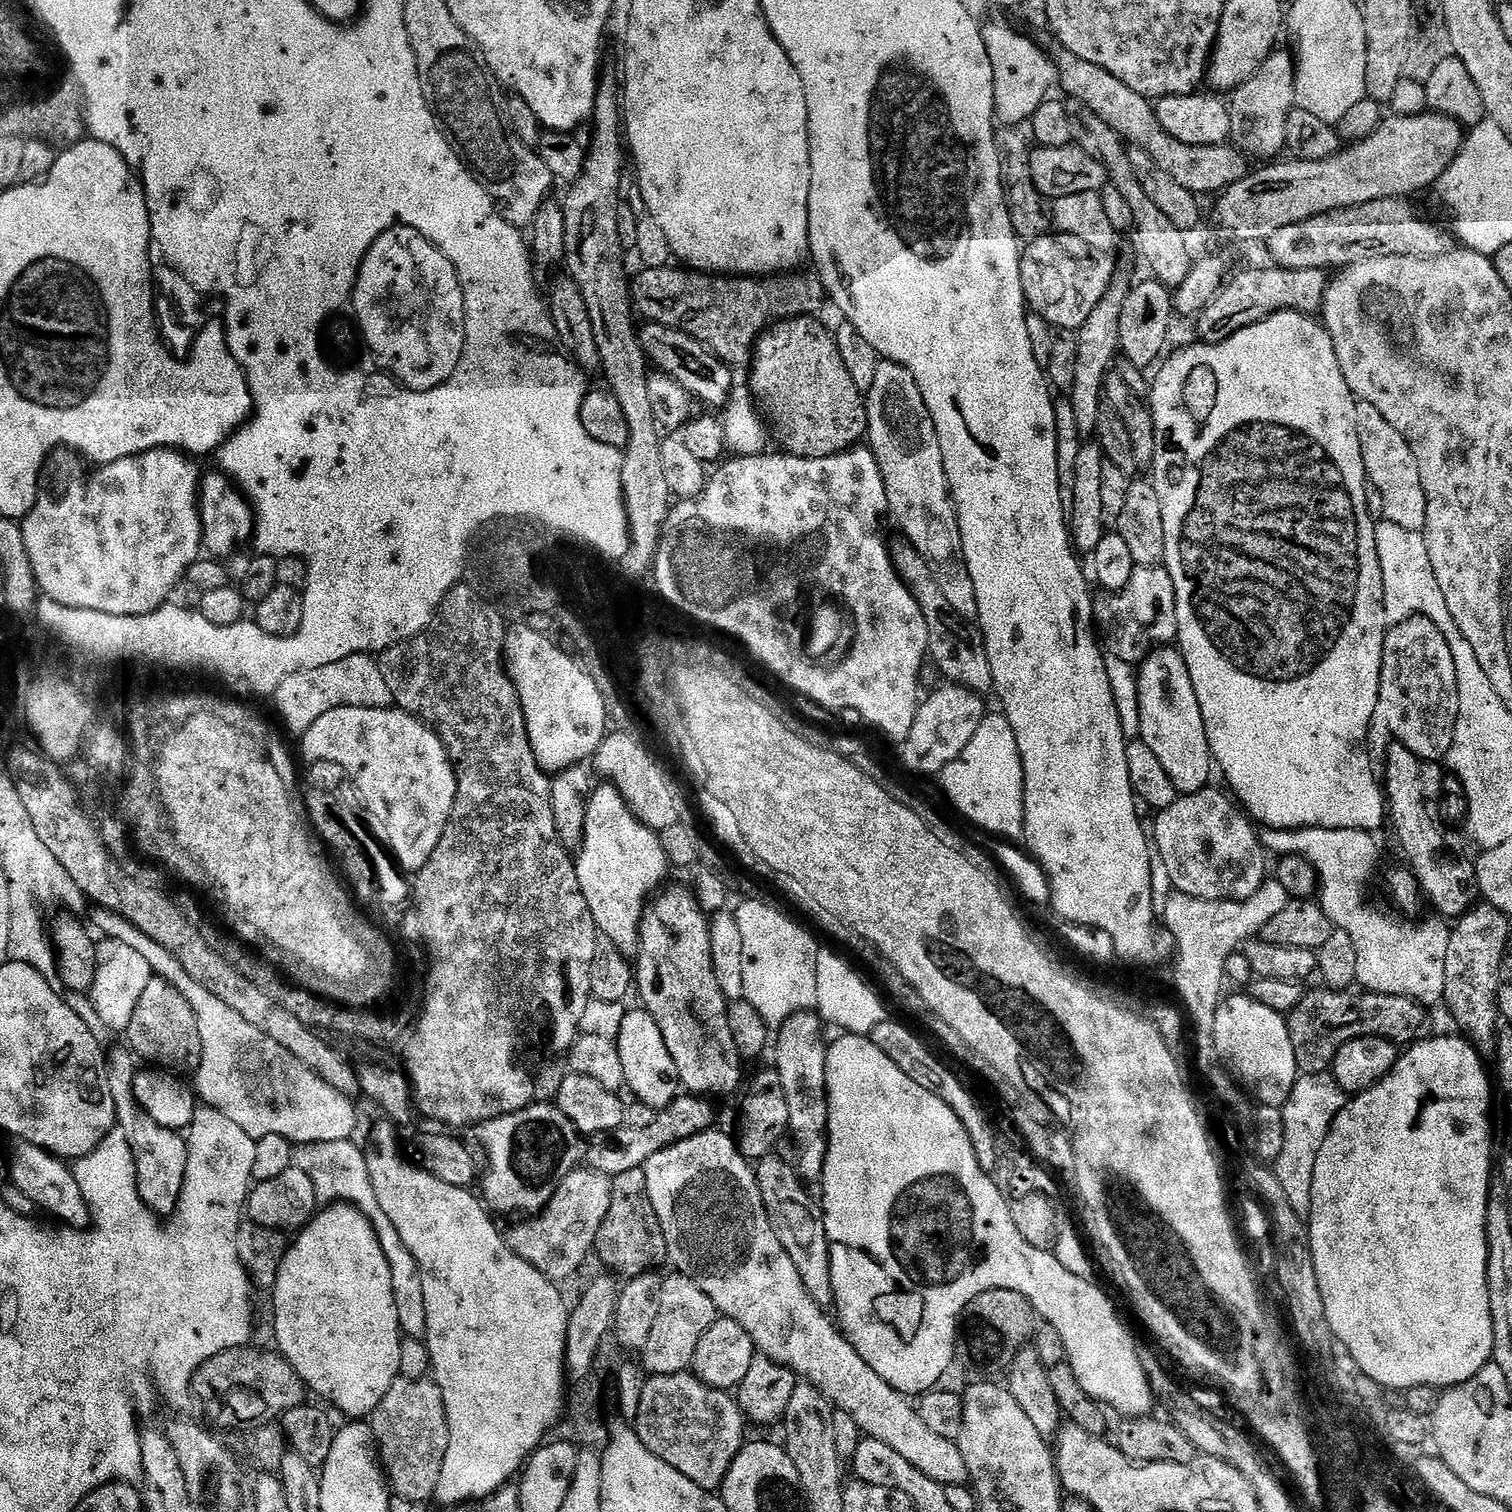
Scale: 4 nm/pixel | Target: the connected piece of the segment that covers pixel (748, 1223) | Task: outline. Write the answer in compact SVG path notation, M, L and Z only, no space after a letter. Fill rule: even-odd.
M709 1130L680 1140L676 1144L664 1147L664 1156L655 1153L642 1165L646 1176L646 1190L650 1202L654 1206L656 1216L664 1216L664 1212L704 1212L704 1220L664 1220L661 1228L666 1238L667 1263L673 1264L675 1271L694 1281L713 1300L717 1313L728 1317L746 1330L753 1342L755 1351L766 1356L778 1365L783 1366L789 1373L797 1372L801 1381L813 1384L824 1399L836 1404L864 1431L865 1437L890 1446L890 1450L898 1450L902 1457L910 1462L922 1474L929 1476L934 1482L945 1486L969 1483L968 1467L962 1458L962 1450L955 1439L948 1439L934 1434L920 1417L905 1393L894 1390L885 1380L878 1378L870 1366L854 1350L854 1346L834 1323L833 1317L825 1309L810 1298L794 1262L790 1262L790 1254L778 1242L778 1234L774 1234L770 1218L766 1214L766 1206L762 1202L762 1194L756 1185L756 1174L750 1161L740 1153L737 1141L724 1132ZM696 1152L700 1152L700 1168L704 1168L704 1176L688 1176L688 1172L696 1172ZM689 1185L704 1188L704 1206L696 1204L696 1208L672 1208L672 1204L664 1204L664 1200L682 1198L680 1190L686 1190Z

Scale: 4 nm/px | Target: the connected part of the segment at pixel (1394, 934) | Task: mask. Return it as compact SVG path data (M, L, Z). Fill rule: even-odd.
M1294 828L1291 830L1268 830L1263 833L1262 844L1269 853L1281 856L1303 856L1316 869L1318 881L1318 903L1328 922L1341 928L1350 936L1357 955L1355 983L1361 989L1387 996L1405 996L1417 1000L1419 1004L1431 1006L1443 1001L1443 958L1446 955L1449 925L1443 919L1420 920L1417 924L1407 924L1395 920L1384 912L1364 904L1360 897L1360 884L1368 880L1368 875L1376 868L1376 840L1371 831L1364 829Z

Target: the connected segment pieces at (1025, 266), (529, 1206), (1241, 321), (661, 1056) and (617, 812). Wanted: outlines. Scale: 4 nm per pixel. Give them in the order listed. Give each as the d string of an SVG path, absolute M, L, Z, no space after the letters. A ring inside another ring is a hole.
M1059 232L1045 234L1036 240L1027 241L1020 254L1022 290L1027 307L1033 313L1040 315L1053 328L1080 329L1098 304L1096 296L1103 298L1100 292L1106 292L1117 275L1114 258L1106 250L1108 249L1080 236Z
M519 1108L517 1112L506 1112L498 1116L493 1116L489 1120L485 1120L482 1124L475 1129L476 1136L480 1139L480 1144L484 1147L484 1152L488 1155L488 1165L483 1165L482 1176L484 1172L484 1196L482 1200L485 1205L493 1213L496 1212L524 1212L520 1214L536 1214L539 1213L545 1205L550 1202L552 1195L558 1190L558 1186L562 1181L575 1172L577 1164L540 1164L540 1160L546 1160L546 1158L540 1158L540 1152L530 1152L530 1138L534 1144L540 1146L542 1142L542 1130L544 1130L544 1120L540 1122L534 1122L532 1128L530 1128L530 1120L524 1120L524 1114L522 1114L522 1108ZM520 1115L520 1122L516 1124L516 1128L512 1126L512 1120L518 1118Z
M1243 267L1241 271L1233 274L1224 282L1222 288L1214 295L1213 299L1201 310L1198 320L1197 336L1203 343L1220 344L1240 328L1247 324L1264 320L1276 312L1295 311L1304 315L1317 315L1323 309L1325 290L1328 288L1329 275L1322 268L1307 268L1306 270L1290 270L1289 268L1272 267L1270 269L1252 269Z
M637 1008L626 1014L623 1013L616 1043L620 1062L622 1062L625 1085L628 1090L631 1089L634 1092L634 1098L637 1101L657 1112L679 1095L677 1067L666 1048L665 1039L658 1030L658 1024L648 1012Z
M598 784L587 797L584 835L578 844L580 853L574 856L578 886L590 906L597 929L611 939L621 953L632 954L640 942L640 924L646 915L644 903L648 895L650 900L665 883L670 863L659 835L628 809L615 785Z

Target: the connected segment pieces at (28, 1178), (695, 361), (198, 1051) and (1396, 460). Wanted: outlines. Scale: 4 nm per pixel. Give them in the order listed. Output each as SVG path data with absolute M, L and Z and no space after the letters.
M29 1140L13 1144L16 1145L12 1148L12 1180L16 1183L17 1190L42 1211L57 1216L61 1225L87 1229L90 1224L88 1207L86 1198L82 1198L82 1190L78 1190L75 1171L61 1157L53 1156Z
M648 322L639 329L641 350L659 371L672 376L688 393L704 398L727 393L733 387L732 372L727 363L709 352L700 340L695 340L683 328L671 328L665 324Z
M152 978L134 1007L126 1031L128 1044L149 1065L173 1074L191 1073L200 1063L203 1054L202 1042L199 1038L198 1022L190 1002L182 998L182 994L170 986L170 982Z
M1363 402L1356 405L1356 429L1362 446L1364 471L1374 492L1376 487L1380 504L1384 507L1383 519L1406 531L1420 532L1426 522L1426 494L1422 490L1418 462L1406 438L1402 438L1402 434L1398 434L1382 414L1378 414L1374 405Z

